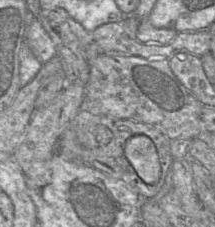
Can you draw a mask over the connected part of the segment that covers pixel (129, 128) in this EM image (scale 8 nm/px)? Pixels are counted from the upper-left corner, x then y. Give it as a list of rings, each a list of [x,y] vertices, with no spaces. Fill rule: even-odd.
[[[83,108],[79,109],[60,136],[55,154],[65,160],[83,162],[107,176],[123,181],[139,194],[141,199],[152,199],[159,192],[174,161],[170,151],[170,140],[154,127],[132,120],[114,119],[106,115],[93,114]],[[136,135],[148,137],[157,149],[161,172],[155,183],[146,184],[143,182],[125,156],[127,141]]]

